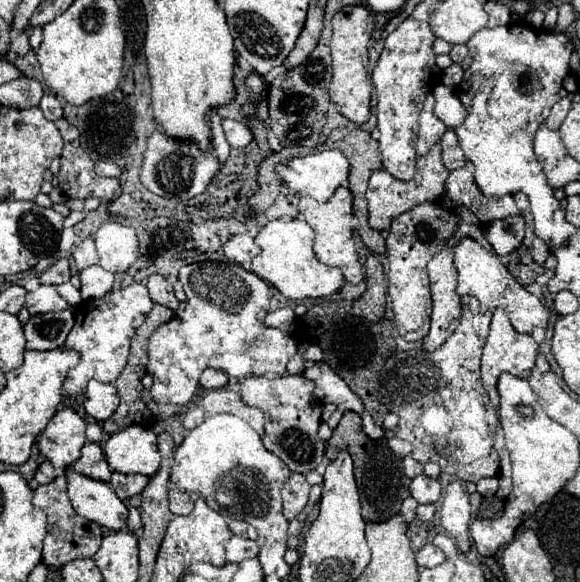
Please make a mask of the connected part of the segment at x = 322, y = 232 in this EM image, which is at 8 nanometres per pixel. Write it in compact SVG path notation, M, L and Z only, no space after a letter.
M339 187L333 197L325 203L317 203L315 199L303 195L299 199L299 217L309 223L309 227L315 231L313 249L321 263L339 267L349 283L361 283L363 271L359 265L359 257L353 243L353 229L351 229L351 215L353 215L353 195L347 187Z

